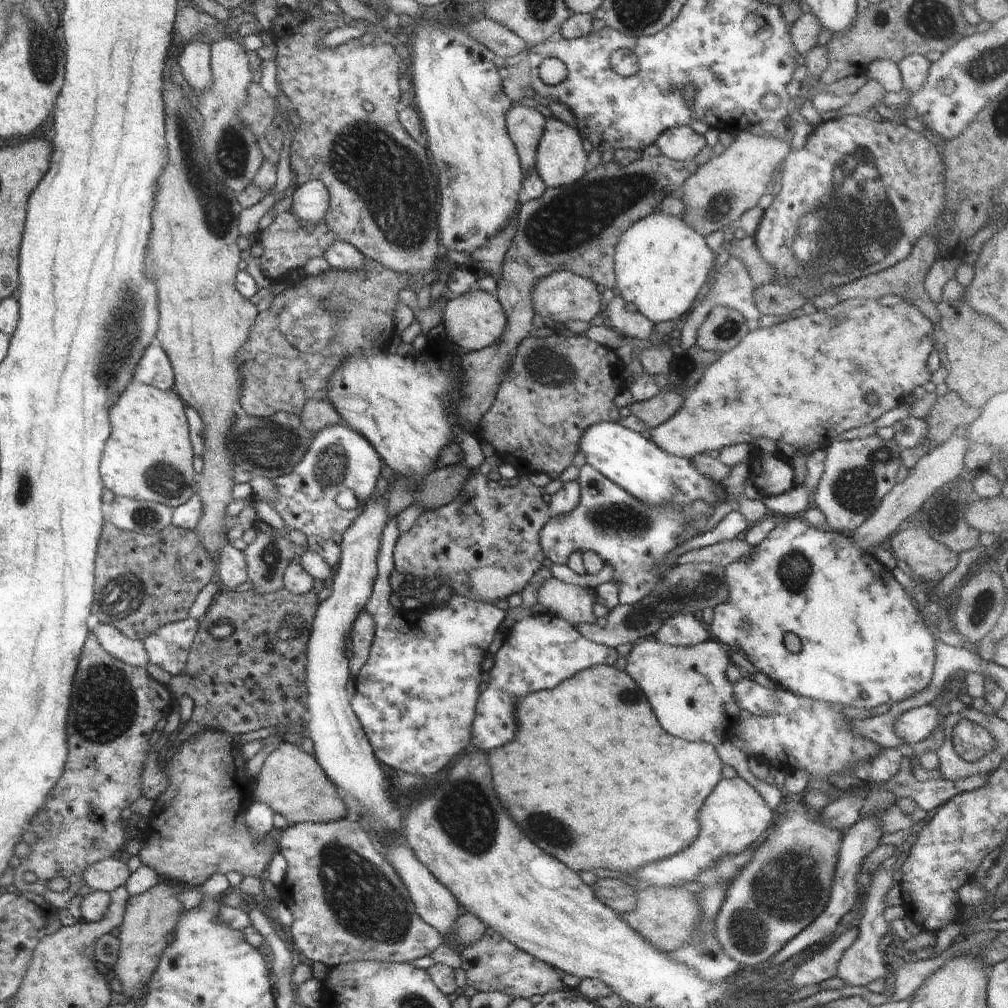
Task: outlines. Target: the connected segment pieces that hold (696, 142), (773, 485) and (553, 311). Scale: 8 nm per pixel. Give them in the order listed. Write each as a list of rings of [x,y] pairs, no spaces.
[[[679,125],[662,132],[655,144],[663,155],[677,161],[694,159],[707,147],[704,135],[696,133],[690,125]]]
[[[777,453],[762,455],[760,463],[750,469],[748,479],[770,496],[784,494],[796,486],[790,461]]]
[[[568,271],[551,274],[540,279],[533,288],[532,302],[535,312],[542,316],[552,316],[563,324],[570,324],[570,320],[589,322],[600,312],[602,295],[598,293],[596,286],[592,280]]]

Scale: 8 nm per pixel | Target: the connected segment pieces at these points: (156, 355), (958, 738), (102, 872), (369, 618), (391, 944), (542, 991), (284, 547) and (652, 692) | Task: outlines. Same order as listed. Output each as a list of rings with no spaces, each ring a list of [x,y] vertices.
[[[154,340],[154,348],[146,352],[146,360],[142,360],[142,368],[138,368],[138,376],[134,374],[132,381],[156,387],[158,390],[170,390],[174,384],[174,374],[168,356],[160,348],[158,340]]]
[[[962,719],[952,729],[954,751],[968,762],[976,762],[995,745],[993,734],[979,724]]]
[[[108,857],[90,865],[83,872],[84,885],[95,891],[111,893],[125,885],[131,874],[125,859]]]
[[[365,610],[360,611],[349,632],[349,637],[352,639],[352,650],[349,652],[349,672],[352,676],[352,682],[360,667],[368,660],[374,635],[375,622],[373,616]]]
[[[346,816],[323,823],[287,826],[279,841],[279,852],[285,856],[287,872],[278,890],[281,901],[293,914],[294,945],[291,947],[298,958],[309,963],[320,962],[328,968],[358,959],[410,963],[410,960],[430,956],[443,944],[443,938],[435,928],[420,918],[402,879],[358,820]]]
[[[487,927],[483,937],[473,945],[465,946],[460,952],[461,968],[466,972],[468,986],[478,991],[502,991],[512,999],[530,999],[534,994],[540,996],[564,990],[563,974],[554,967],[516,948],[499,932]]]
[[[264,522],[256,523],[256,540],[243,550],[247,562],[247,580],[252,590],[260,594],[283,588],[283,574],[294,554],[288,529],[271,530]]]
[[[654,637],[634,644],[627,656],[625,671],[644,691],[660,726],[686,741],[718,746],[738,734],[740,707],[733,684],[726,678],[726,668],[732,663],[729,650],[710,638],[692,646],[670,646]]]

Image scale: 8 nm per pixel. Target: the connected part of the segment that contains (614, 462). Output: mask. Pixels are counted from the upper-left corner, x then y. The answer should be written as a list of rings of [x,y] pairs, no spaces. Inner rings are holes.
[[[596,423],[589,426],[578,443],[585,464],[598,470],[627,493],[644,502],[661,507],[685,507],[693,500],[702,499],[708,504],[717,501],[718,482],[702,476],[691,463],[692,459],[665,453],[650,439],[643,438],[618,423]]]

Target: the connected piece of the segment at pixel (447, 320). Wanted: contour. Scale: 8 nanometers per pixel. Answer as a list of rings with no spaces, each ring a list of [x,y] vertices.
[[[470,291],[468,295],[451,296],[443,312],[446,338],[469,351],[492,346],[505,332],[506,315],[500,301],[486,291]]]

